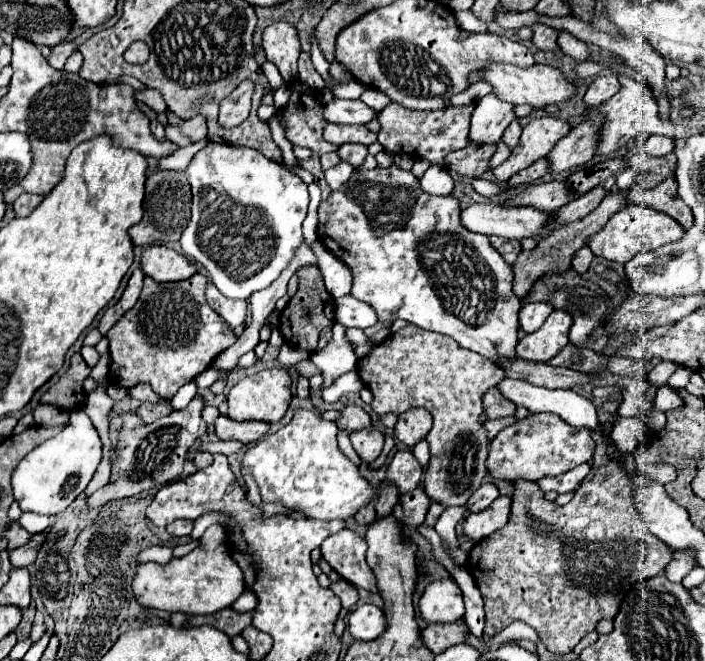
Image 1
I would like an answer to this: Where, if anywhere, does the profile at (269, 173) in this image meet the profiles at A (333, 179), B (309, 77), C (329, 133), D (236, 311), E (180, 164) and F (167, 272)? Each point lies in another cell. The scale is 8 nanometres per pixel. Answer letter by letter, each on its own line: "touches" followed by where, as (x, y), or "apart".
A: apart
B: apart
C: apart
D: touches (224, 294)
E: touches (195, 154)
F: touches (186, 257)

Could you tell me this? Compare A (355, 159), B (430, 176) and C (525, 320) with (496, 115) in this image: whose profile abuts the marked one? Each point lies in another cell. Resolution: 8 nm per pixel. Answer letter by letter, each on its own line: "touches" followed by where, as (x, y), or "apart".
A: apart
B: apart
C: apart

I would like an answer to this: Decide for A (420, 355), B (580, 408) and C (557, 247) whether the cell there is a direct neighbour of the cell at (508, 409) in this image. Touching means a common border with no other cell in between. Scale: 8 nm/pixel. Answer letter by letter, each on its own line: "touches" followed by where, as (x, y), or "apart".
A: touches (481, 398)
B: touches (506, 397)
C: apart

